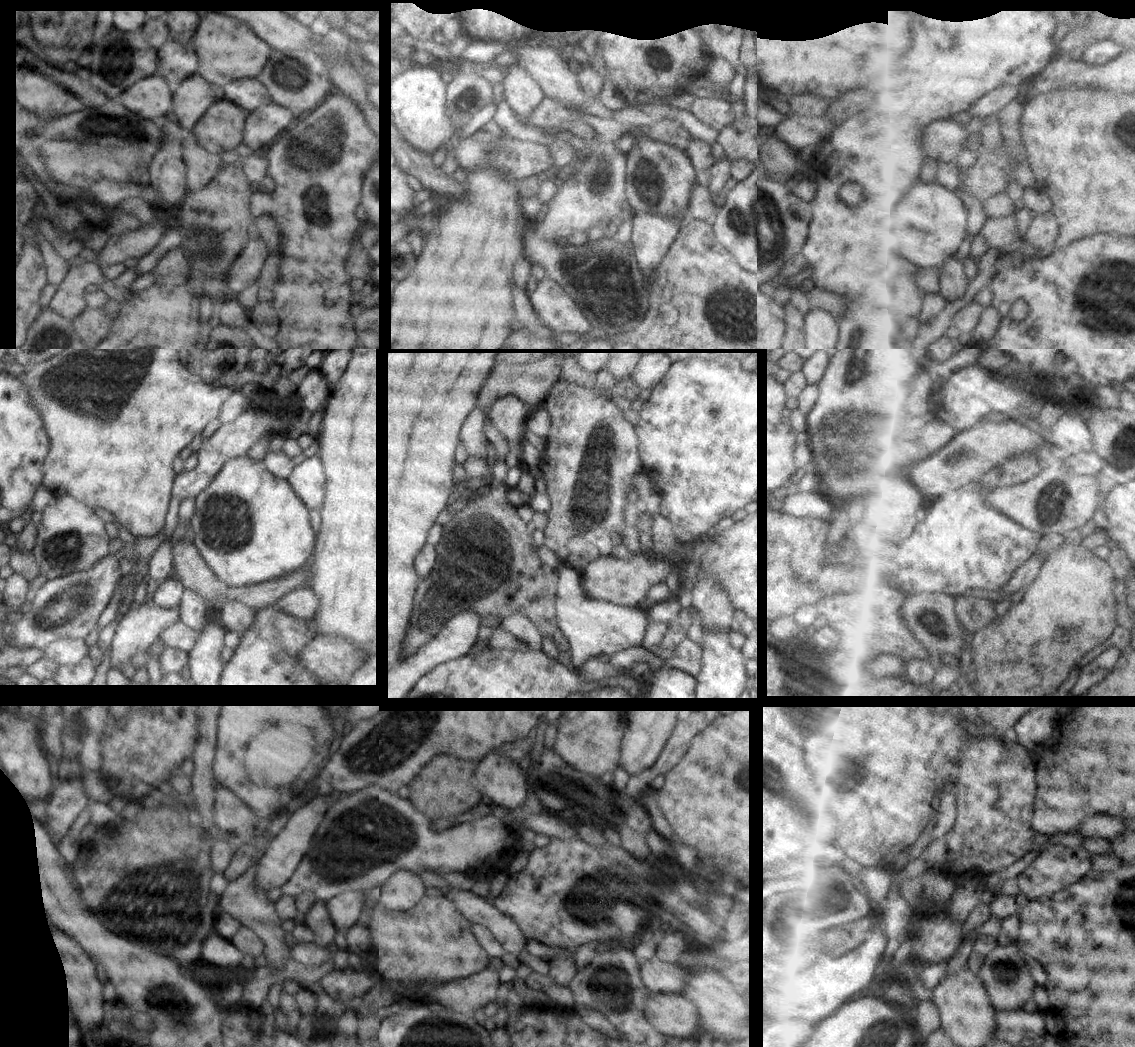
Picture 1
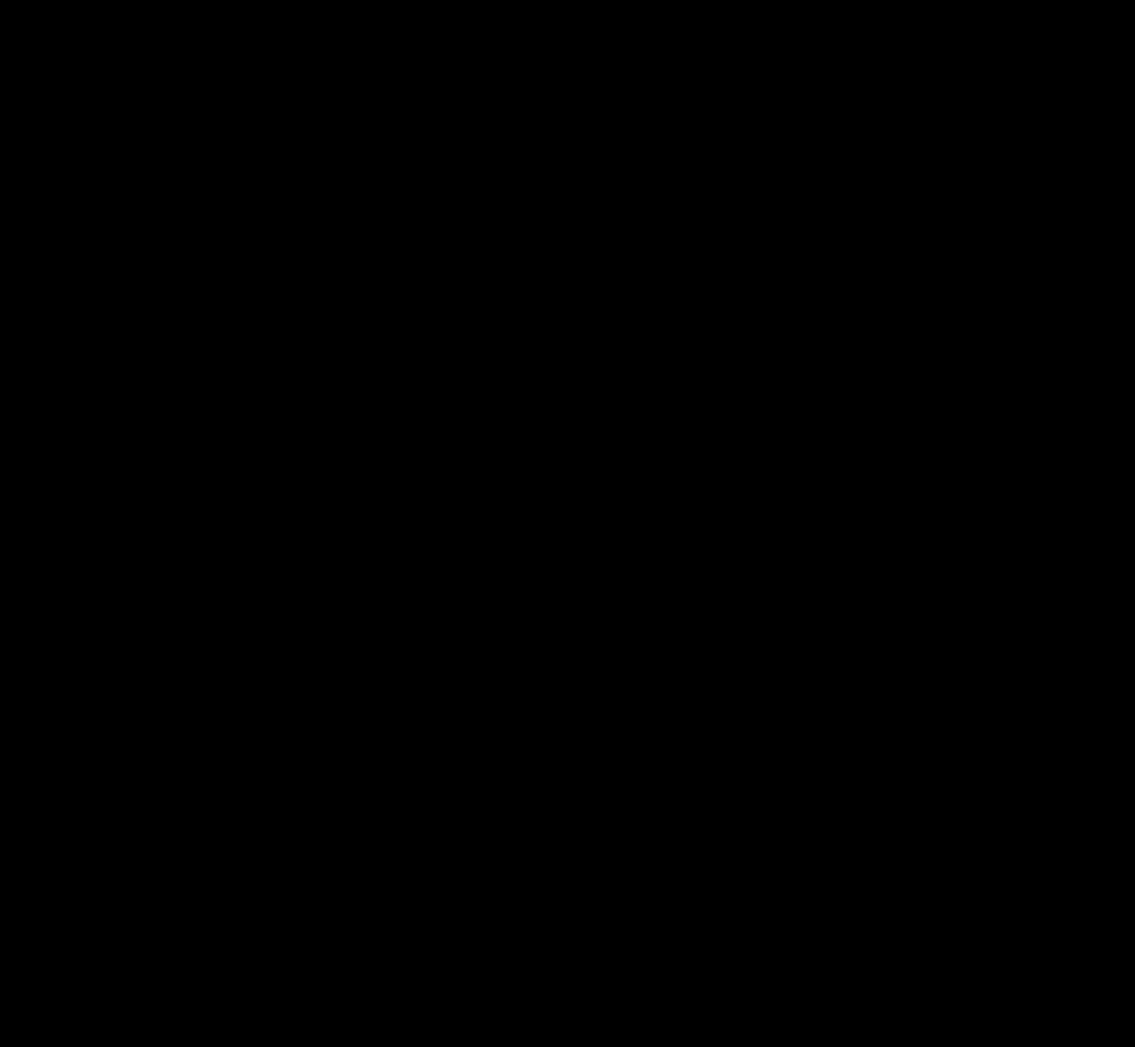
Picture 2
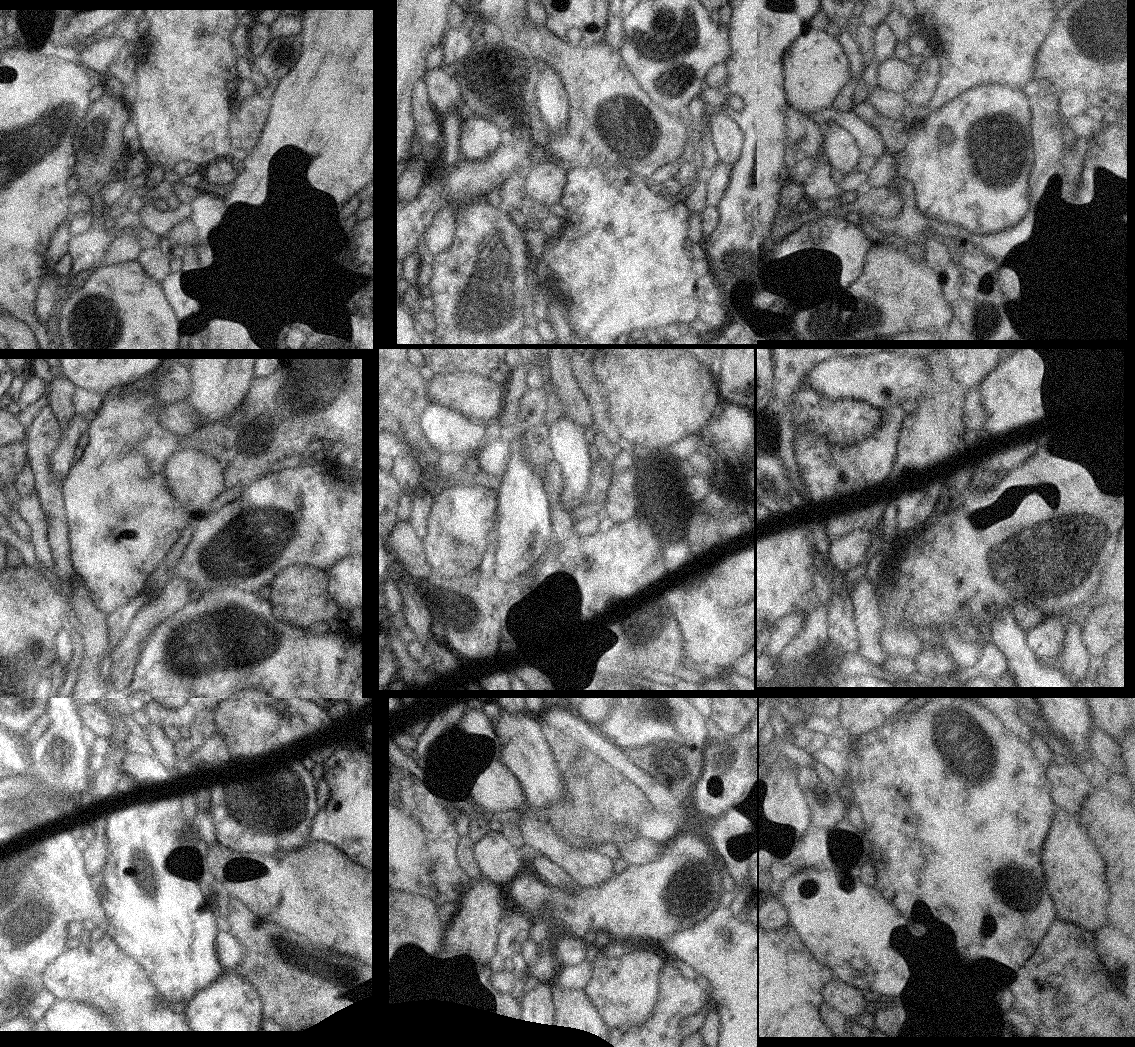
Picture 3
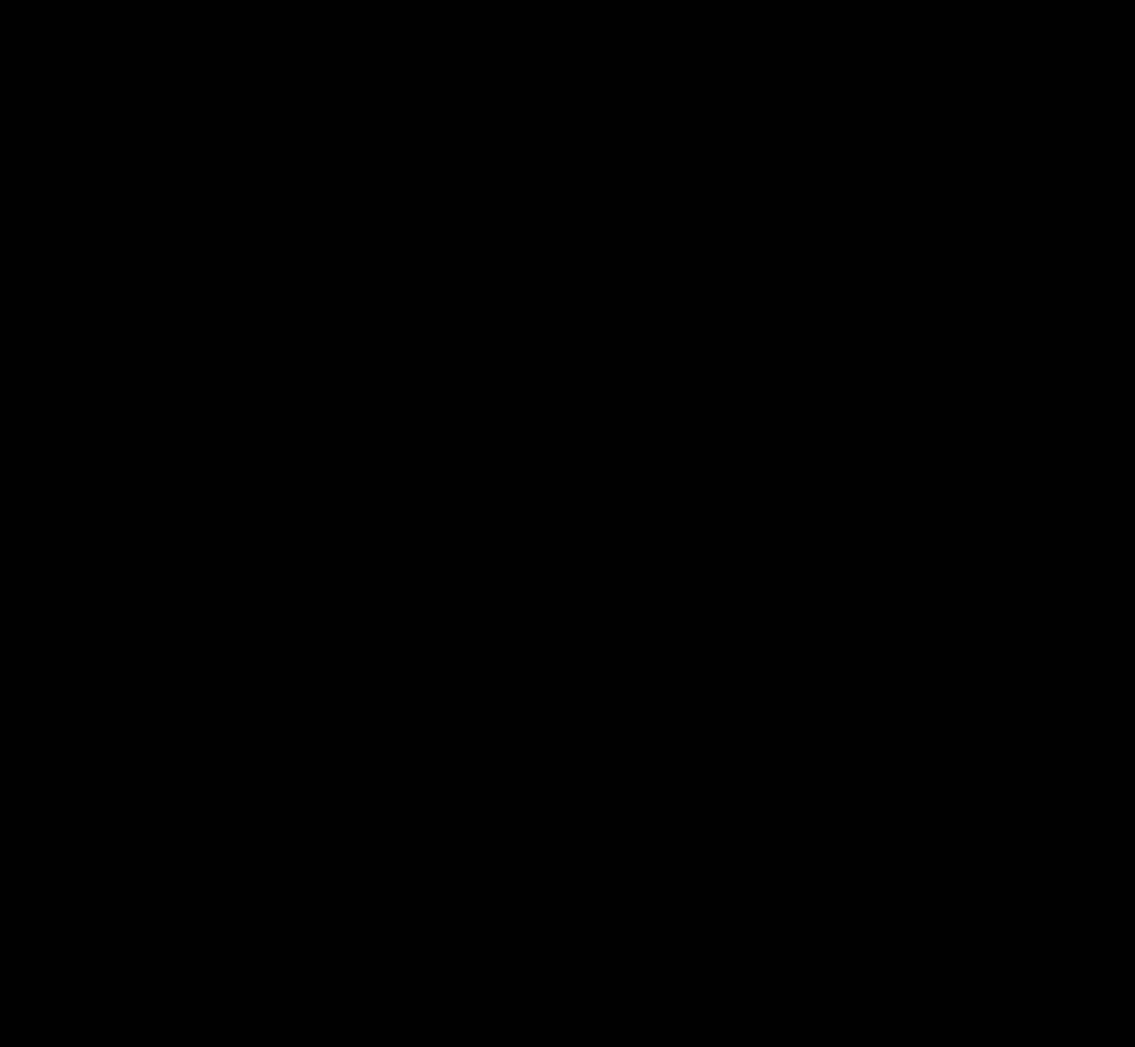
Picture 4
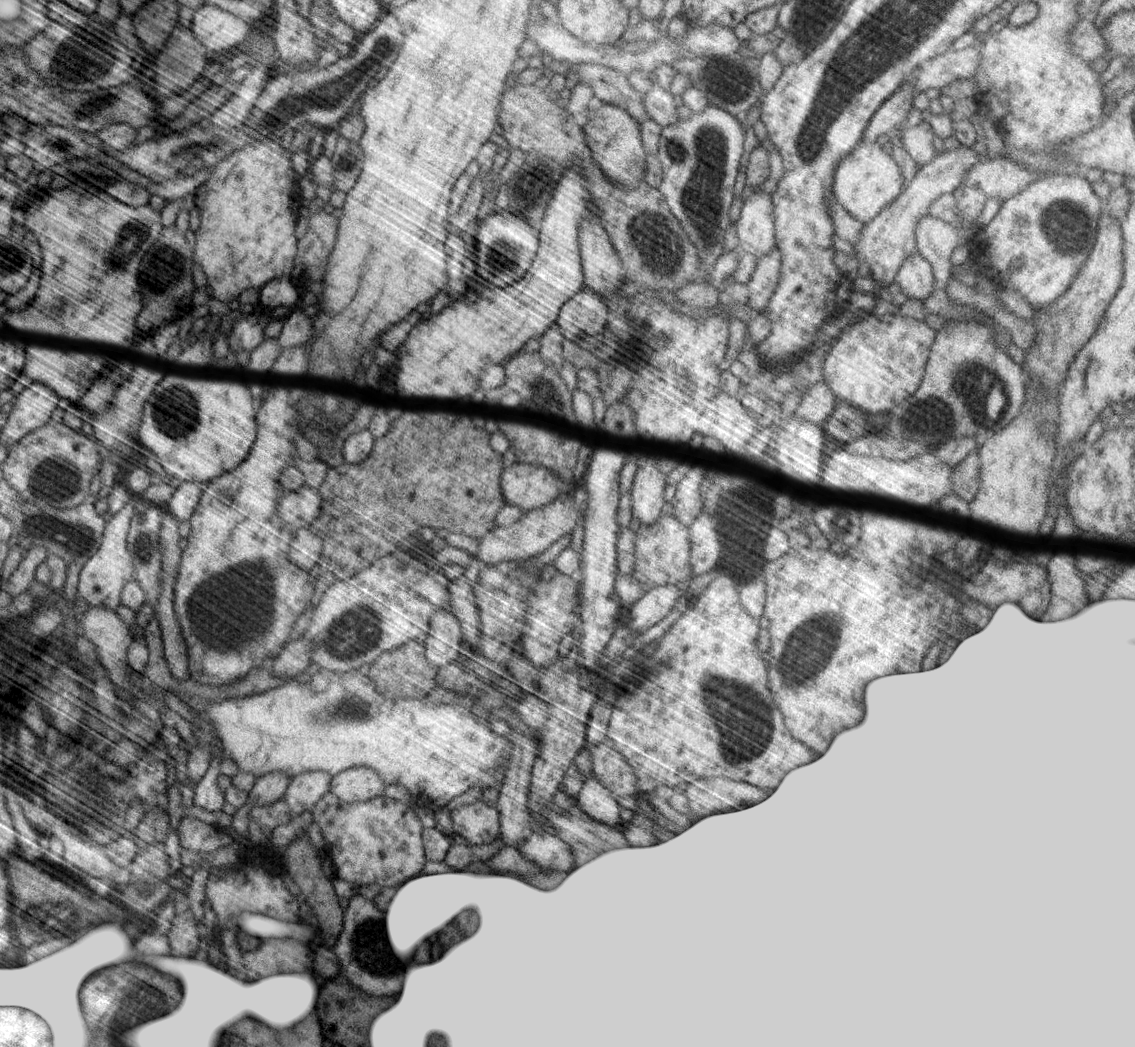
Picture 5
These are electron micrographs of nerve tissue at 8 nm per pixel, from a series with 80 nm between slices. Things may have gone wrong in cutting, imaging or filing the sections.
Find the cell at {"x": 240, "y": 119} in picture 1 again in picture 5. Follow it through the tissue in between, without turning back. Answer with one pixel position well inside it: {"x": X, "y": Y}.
{"x": 155, "y": 22}

